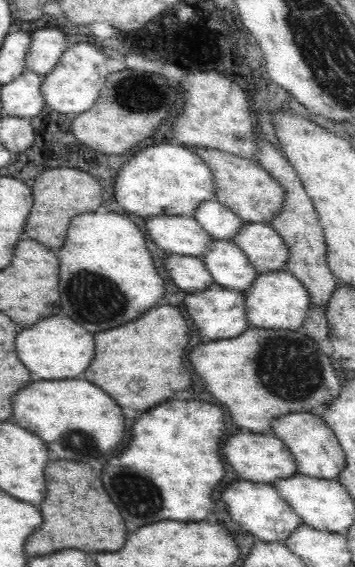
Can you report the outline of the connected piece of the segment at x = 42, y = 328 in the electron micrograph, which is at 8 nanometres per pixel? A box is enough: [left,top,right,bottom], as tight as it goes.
[16,315,94,379]

